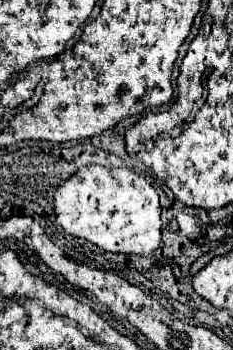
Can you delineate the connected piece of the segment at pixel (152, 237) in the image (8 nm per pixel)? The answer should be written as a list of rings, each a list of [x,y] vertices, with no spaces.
[[[85,166],[57,190],[53,208],[57,222],[71,236],[85,238],[107,252],[151,254],[161,242],[161,204],[157,190],[129,168]]]

